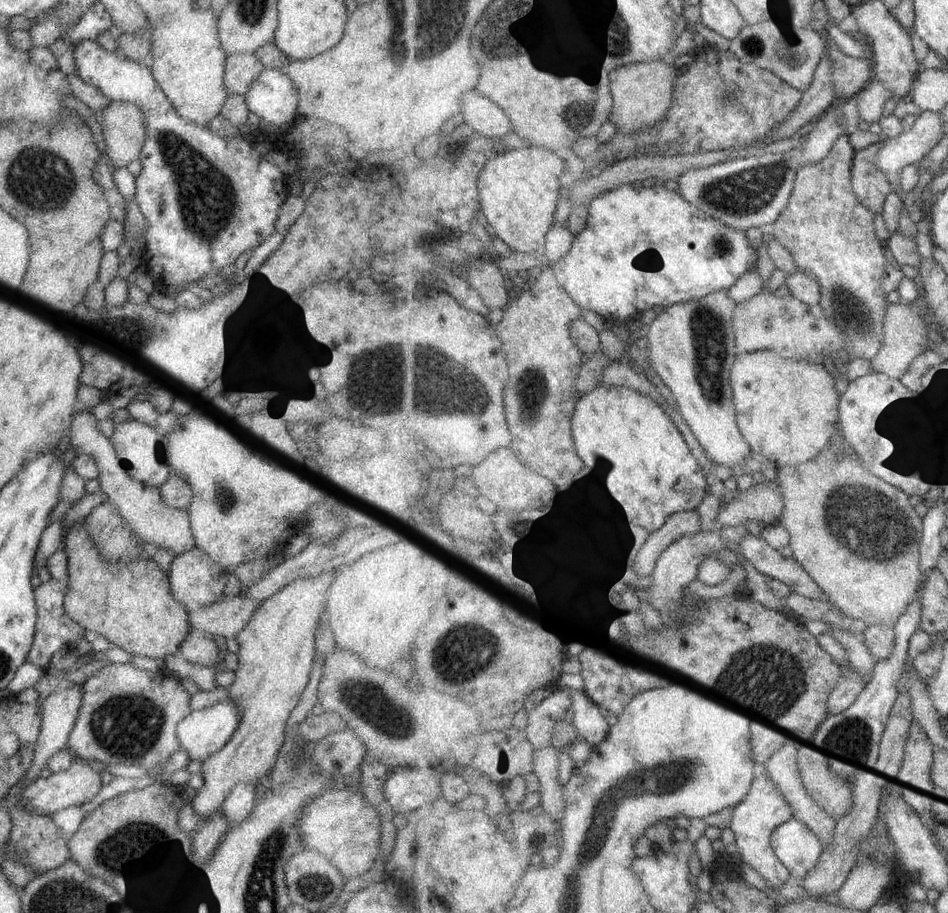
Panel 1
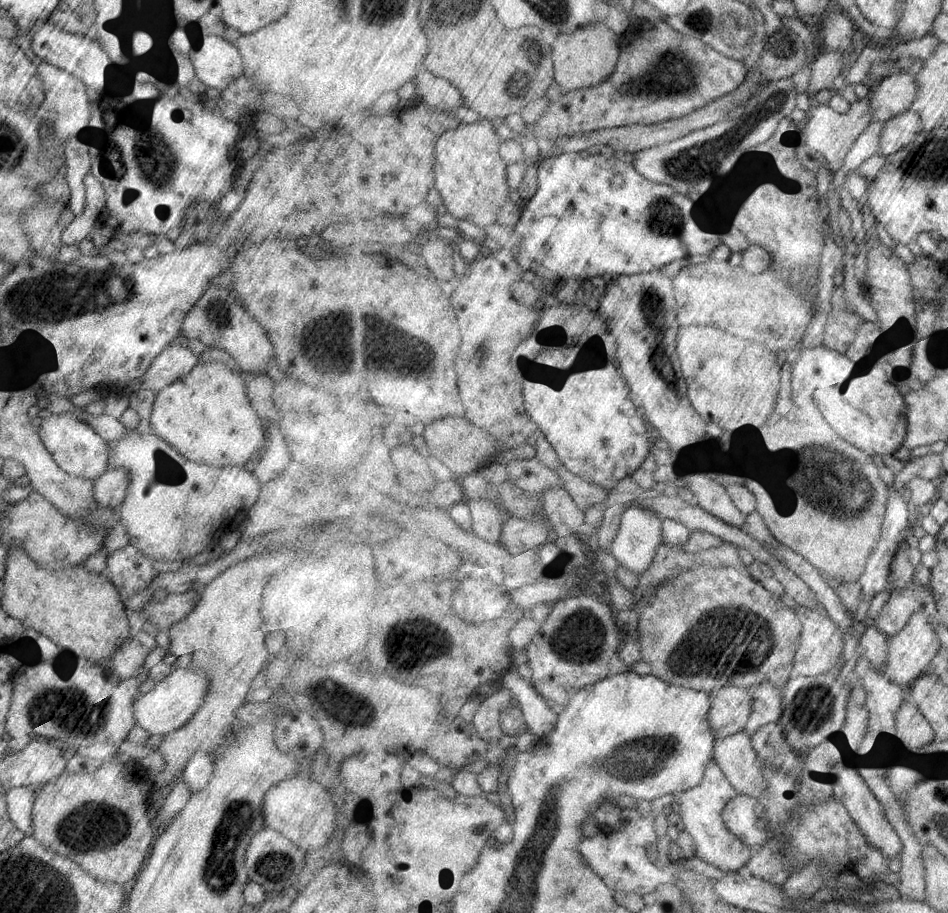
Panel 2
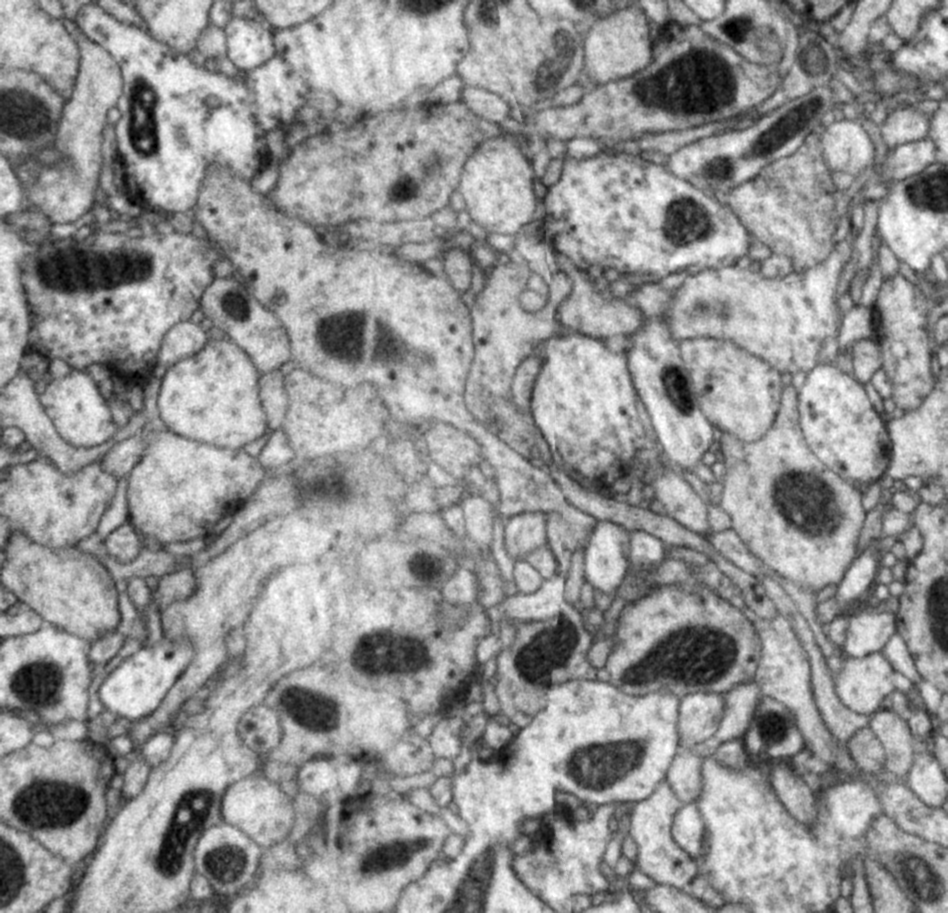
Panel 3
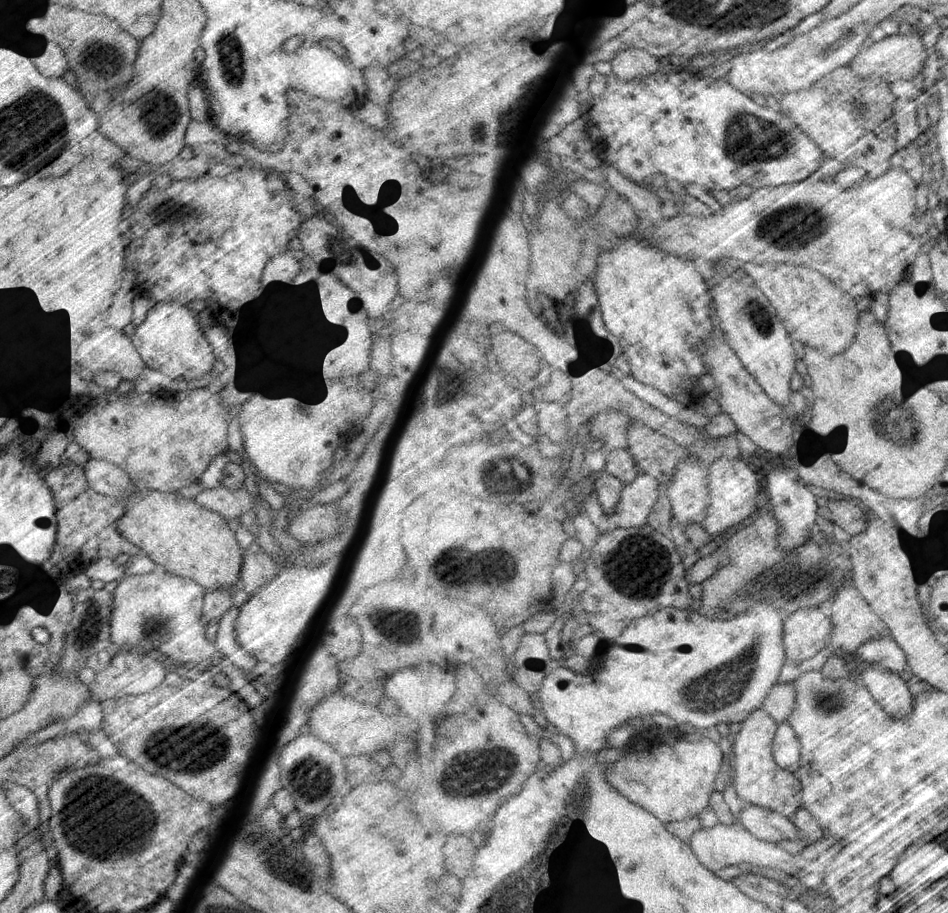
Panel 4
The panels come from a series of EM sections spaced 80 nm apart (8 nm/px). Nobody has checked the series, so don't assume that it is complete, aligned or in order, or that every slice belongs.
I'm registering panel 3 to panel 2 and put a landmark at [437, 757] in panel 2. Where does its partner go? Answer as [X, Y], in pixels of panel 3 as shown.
[395, 767]

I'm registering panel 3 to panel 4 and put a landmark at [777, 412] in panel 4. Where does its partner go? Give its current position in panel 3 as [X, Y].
[690, 489]

